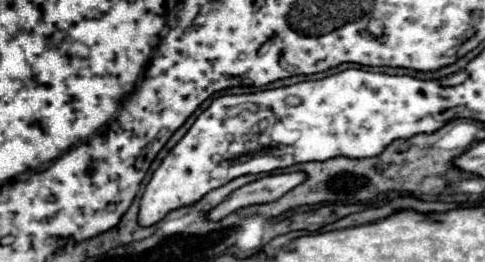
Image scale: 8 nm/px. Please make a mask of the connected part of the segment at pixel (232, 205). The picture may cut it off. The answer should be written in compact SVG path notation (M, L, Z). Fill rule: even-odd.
M281 173L281 175L269 175L263 179L257 179L253 183L247 183L245 187L233 191L229 197L225 197L219 205L215 205L211 211L205 213L209 221L221 221L229 213L257 203L271 203L297 187L305 181L303 173Z

